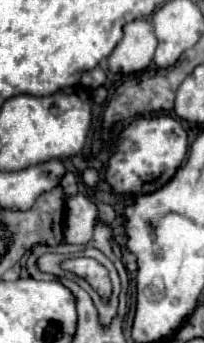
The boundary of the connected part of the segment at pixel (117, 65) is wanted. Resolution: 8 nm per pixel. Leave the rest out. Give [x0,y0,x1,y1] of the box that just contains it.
[109,20,157,74]

